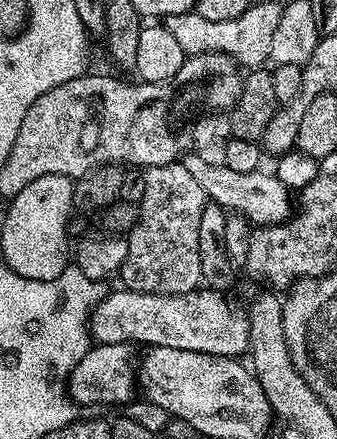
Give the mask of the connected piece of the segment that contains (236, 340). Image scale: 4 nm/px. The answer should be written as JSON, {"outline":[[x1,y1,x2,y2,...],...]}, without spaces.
{"outline":[[120,287,105,294,89,319,89,332,96,343,144,343,145,346,187,349,191,352,210,353,214,356,237,358,248,351,249,312,224,297,221,290,211,287,199,287,178,295,148,294,145,291,131,291]]}

